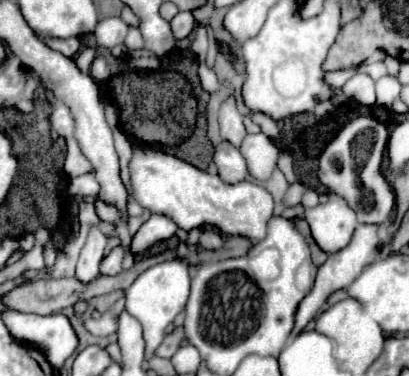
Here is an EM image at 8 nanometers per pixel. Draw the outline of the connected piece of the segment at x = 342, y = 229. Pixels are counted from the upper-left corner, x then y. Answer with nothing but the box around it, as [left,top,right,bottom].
[304,197,358,253]

